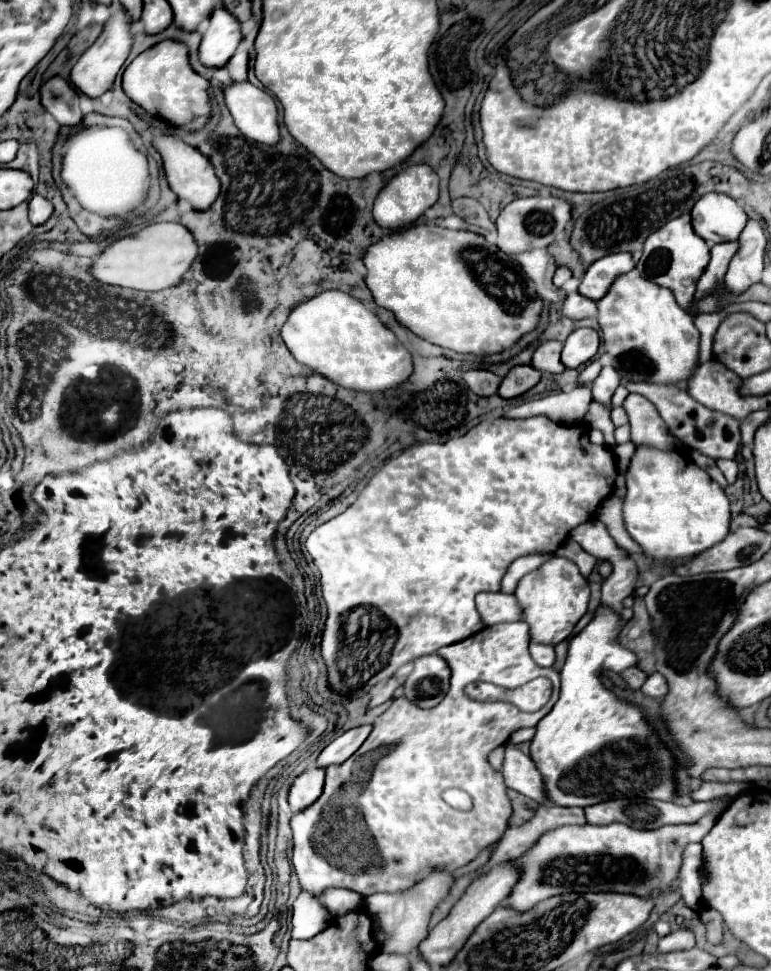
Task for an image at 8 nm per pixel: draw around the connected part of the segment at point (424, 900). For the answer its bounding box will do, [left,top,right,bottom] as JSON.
[364,871,454,953]

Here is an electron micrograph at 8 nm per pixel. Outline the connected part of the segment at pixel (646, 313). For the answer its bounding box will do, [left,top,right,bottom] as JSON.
[598,266,700,385]

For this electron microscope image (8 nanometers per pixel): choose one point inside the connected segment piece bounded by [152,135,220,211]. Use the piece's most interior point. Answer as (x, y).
(191, 176)

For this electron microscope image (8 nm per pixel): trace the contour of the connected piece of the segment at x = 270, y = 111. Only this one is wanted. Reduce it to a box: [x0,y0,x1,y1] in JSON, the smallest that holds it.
[224,81,280,147]

